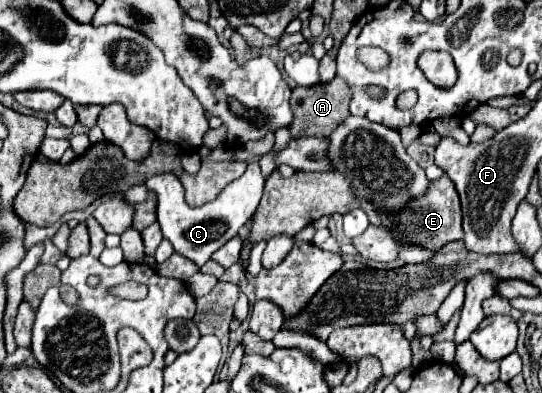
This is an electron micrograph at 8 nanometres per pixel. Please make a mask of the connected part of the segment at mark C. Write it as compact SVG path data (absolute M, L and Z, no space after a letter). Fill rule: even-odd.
M247 163L247 171L233 183L229 183L223 193L213 199L213 203L205 203L201 207L189 207L185 203L183 197L183 185L179 183L179 179L171 173L167 175L155 175L151 177L145 185L149 191L155 193L157 199L157 221L161 225L161 233L165 239L169 239L169 243L173 245L173 249L195 261L199 267L203 267L205 261L211 259L211 255L223 247L229 239L233 239L237 235L237 231L249 221L249 217L255 213L259 201L261 201L261 193L263 193L263 175L259 169L259 163Z

